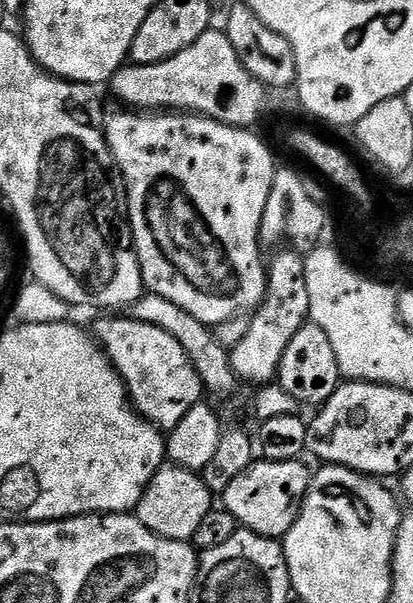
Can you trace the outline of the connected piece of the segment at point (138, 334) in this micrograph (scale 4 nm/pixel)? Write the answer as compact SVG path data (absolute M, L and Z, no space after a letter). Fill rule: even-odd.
M130 317L99 319L93 338L123 379L135 410L160 431L169 433L181 422L181 417L204 398L205 388L197 369L193 369L189 361L189 353L185 353L181 341L165 333L165 329Z

